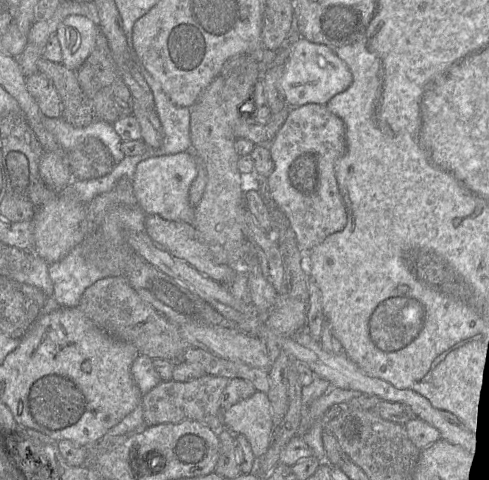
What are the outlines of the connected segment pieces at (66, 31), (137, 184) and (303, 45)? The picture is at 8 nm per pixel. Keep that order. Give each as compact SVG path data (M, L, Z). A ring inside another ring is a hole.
M80 15L65 18L58 26L57 36L62 64L76 72L95 47L99 26L94 21Z
M191 151L155 156L137 164L133 176L133 190L138 205L147 214L166 220L192 224L195 207L189 202L189 188L198 174L198 163Z
M301 37L291 45L291 53L281 77L281 87L286 101L292 107L326 105L332 97L345 91L352 81L351 71L335 51Z

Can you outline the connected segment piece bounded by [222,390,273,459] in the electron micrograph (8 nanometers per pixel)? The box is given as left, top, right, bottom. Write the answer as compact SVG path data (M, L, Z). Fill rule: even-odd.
M257 391L222 411L224 428L233 434L243 434L256 459L268 449L273 430L271 403L268 394Z

